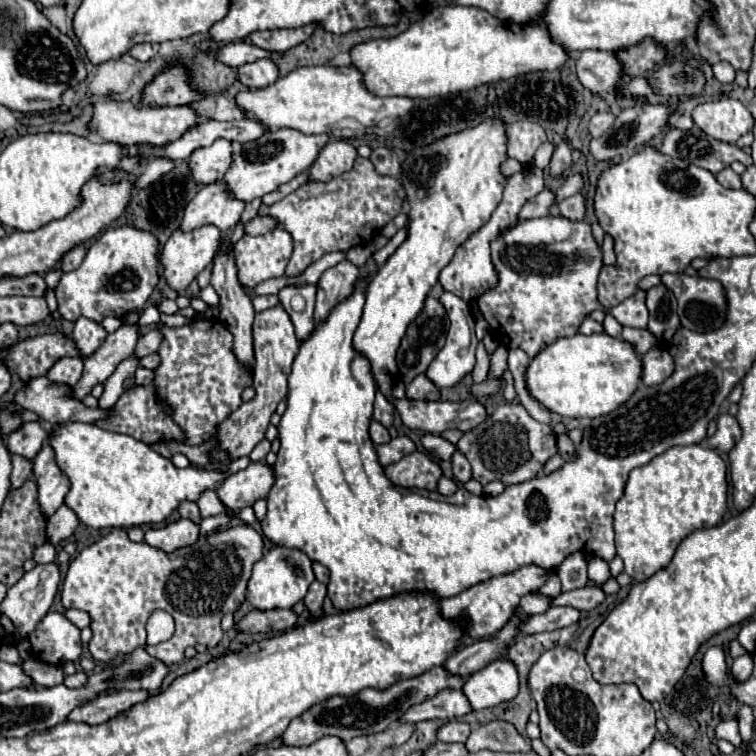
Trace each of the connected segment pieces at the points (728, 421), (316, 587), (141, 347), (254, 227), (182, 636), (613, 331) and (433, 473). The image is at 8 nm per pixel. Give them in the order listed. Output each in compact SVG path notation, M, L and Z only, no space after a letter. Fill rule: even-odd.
M720 414L718 416L718 430L714 436L706 438L706 444L720 450L720 452L730 452L732 446L742 438L742 430L738 420L732 414Z
M312 582L312 586L308 588L308 594L306 594L306 598L304 598L304 604L306 604L306 608L308 608L312 620L318 620L318 618L324 616L324 612L322 612L322 602L324 602L326 594L328 594L328 592L326 592L326 586L320 584L320 582Z
M158 328L148 330L146 334L142 334L142 336L138 338L138 344L136 344L132 356L134 356L134 358L144 358L144 356L148 356L148 354L154 354L154 352L158 350L158 346L160 346L160 340L162 340L162 334L158 332Z
M256 216L252 222L248 222L246 224L246 234L250 234L250 236L256 236L256 234L262 234L262 232L268 232L268 230L272 230L272 228L276 228L278 226L278 222L274 220L274 218L270 218L270 216Z
M248 524L232 526L214 536L200 536L196 544L184 546L174 554L166 554L160 548L148 546L146 542L132 542L124 528L114 528L106 536L102 536L92 546L84 548L70 560L68 574L62 582L62 606L84 610L90 616L92 638L88 648L92 658L97 662L108 663L118 654L130 654L138 646L146 646L146 650L160 658L162 662L178 664L184 660L184 650L188 646L204 644L208 648L216 646L222 640L220 620L226 612L234 612L246 594L246 584L250 580L250 572L254 562L258 562L264 554L262 536ZM154 610L168 610L176 622L176 632L168 642L148 646L146 644L146 622Z
M606 312L606 320L602 322L602 326L604 326L606 334L610 334L612 338L620 338L622 326L620 326L620 322L618 322L614 316L610 316L610 312Z
M422 452L406 454L396 464L384 468L386 476L402 488L422 488L422 490L436 490L436 482L442 474L440 466Z

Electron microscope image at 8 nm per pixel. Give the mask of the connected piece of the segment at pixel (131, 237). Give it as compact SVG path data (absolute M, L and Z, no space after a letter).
M132 226L106 230L88 250L80 268L62 274L56 286L58 312L64 320L76 322L78 318L88 318L92 322L102 322L106 316L124 318L130 310L144 308L152 290L158 284L156 270L158 240L150 232L138 232Z

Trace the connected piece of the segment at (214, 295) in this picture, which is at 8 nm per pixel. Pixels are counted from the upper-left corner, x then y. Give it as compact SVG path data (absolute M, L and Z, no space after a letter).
M212 286L200 290L200 292L194 294L192 298L200 298L200 300L204 300L204 302L210 304L210 306L218 306L218 302L220 302L220 296L218 296L218 292L216 292Z

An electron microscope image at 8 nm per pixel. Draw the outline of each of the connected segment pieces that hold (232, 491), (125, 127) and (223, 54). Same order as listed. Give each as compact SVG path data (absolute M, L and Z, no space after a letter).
M252 462L246 470L230 474L216 492L226 508L240 512L244 506L252 506L258 498L266 498L272 484L272 468L262 462Z
M100 100L94 104L94 118L90 122L90 128L96 130L102 138L108 142L120 144L120 146L166 146L178 138L182 138L188 130L198 126L198 112L190 106L182 108L134 108L130 102L114 102L114 100Z
M238 40L238 42L232 42L228 46L224 46L222 50L218 50L218 58L228 64L228 66L242 66L242 64L250 64L250 62L256 62L260 58L274 58L276 52L268 52L264 48L258 48L254 46L252 42L248 40Z

